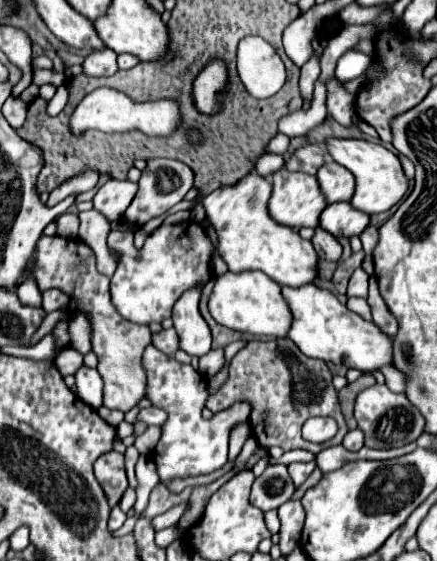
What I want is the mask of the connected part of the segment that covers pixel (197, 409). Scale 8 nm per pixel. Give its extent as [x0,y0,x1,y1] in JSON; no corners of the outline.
[142,345,251,485]

